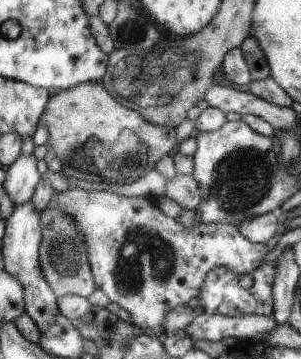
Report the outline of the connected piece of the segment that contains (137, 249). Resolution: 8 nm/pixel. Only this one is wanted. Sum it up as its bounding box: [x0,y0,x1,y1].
[48,188,270,339]

